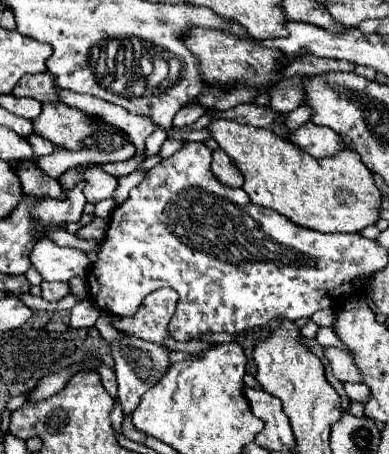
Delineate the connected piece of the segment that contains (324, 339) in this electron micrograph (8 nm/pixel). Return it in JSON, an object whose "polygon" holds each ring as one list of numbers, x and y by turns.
{"polygon":[[320,327,320,331,316,333,316,339,322,347,336,347,336,349,342,349,342,351,350,353,350,349,340,341,340,337,330,327]]}

